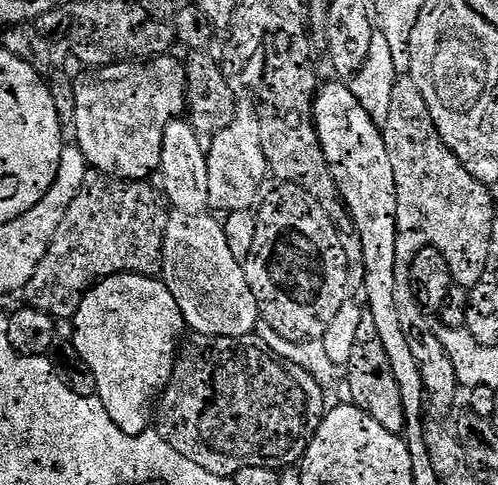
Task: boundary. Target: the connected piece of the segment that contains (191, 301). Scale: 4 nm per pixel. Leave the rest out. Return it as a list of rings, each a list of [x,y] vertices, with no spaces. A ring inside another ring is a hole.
[[[171,210],[166,226],[166,262],[164,264],[164,282],[169,287],[172,297],[180,305],[186,326],[198,335],[219,335],[225,339],[246,339],[260,323],[258,300],[248,285],[244,263],[236,259],[228,245],[228,237],[221,222],[214,220],[210,213]]]

